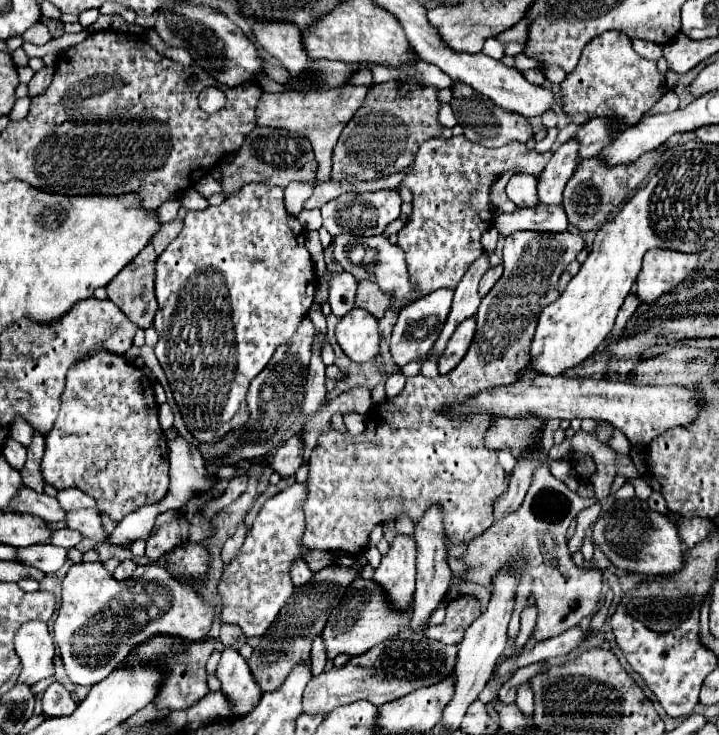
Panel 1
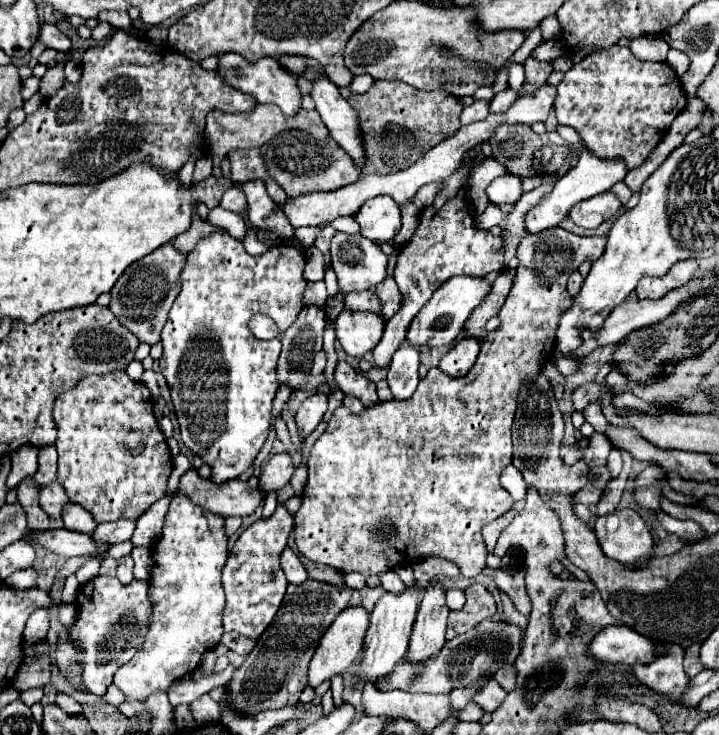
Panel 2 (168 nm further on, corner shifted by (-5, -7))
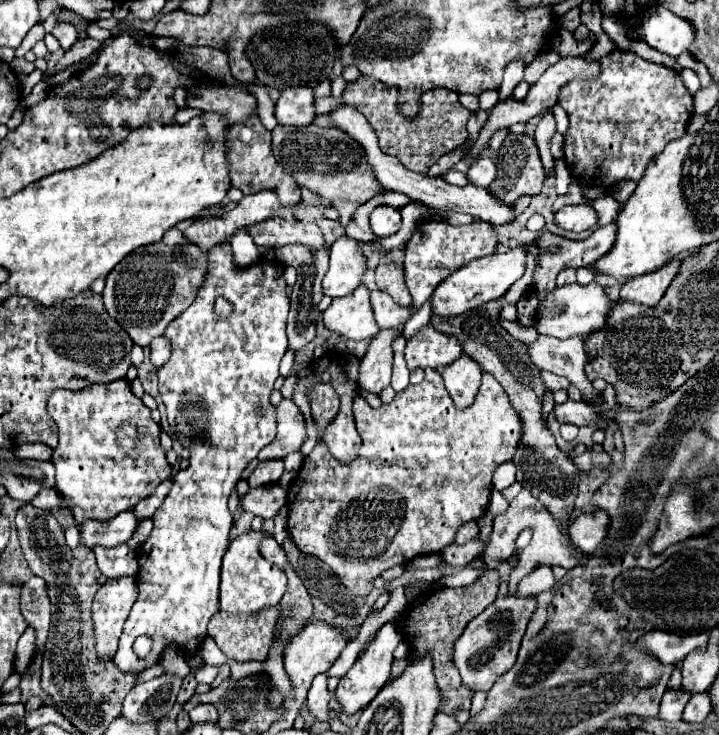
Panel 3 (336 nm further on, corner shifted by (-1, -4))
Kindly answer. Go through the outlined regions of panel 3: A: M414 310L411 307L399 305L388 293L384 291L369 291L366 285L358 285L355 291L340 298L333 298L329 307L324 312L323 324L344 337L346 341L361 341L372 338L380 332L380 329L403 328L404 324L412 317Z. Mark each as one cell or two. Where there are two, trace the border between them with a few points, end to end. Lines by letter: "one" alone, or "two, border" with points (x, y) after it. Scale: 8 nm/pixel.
A: two, border (371, 292), (369, 298), (373, 319), (380, 328)

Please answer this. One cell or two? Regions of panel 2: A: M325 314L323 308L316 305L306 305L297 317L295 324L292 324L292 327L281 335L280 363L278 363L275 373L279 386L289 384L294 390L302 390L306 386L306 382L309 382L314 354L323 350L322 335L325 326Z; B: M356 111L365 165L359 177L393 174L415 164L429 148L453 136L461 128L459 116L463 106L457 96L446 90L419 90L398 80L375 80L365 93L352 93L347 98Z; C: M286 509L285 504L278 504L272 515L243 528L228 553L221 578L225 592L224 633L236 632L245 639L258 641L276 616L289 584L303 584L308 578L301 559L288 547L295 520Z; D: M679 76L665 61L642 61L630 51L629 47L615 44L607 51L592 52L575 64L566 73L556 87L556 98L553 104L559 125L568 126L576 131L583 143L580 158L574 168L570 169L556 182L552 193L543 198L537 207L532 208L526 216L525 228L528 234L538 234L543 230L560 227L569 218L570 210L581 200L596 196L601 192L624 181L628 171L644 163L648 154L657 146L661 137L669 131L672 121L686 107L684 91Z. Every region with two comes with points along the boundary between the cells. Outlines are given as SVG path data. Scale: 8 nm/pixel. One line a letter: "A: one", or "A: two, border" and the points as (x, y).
A: one
B: one
C: two, border (287, 547), (280, 554), (280, 565), (289, 583)
D: two, border (583, 146), (599, 158), (613, 158), (617, 156), (622, 158), (626, 162), (628, 170)

